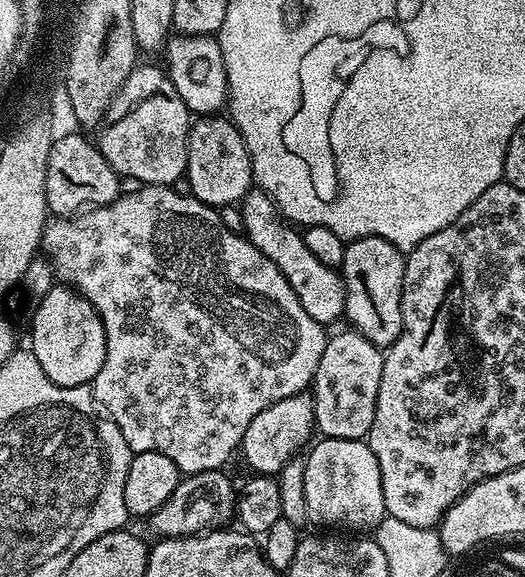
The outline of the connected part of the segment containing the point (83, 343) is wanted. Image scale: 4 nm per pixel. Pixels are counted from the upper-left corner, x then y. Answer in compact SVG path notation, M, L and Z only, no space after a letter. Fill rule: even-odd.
M59 282L34 305L29 351L49 374L49 382L72 388L90 385L107 363L107 335L97 310L74 288Z

